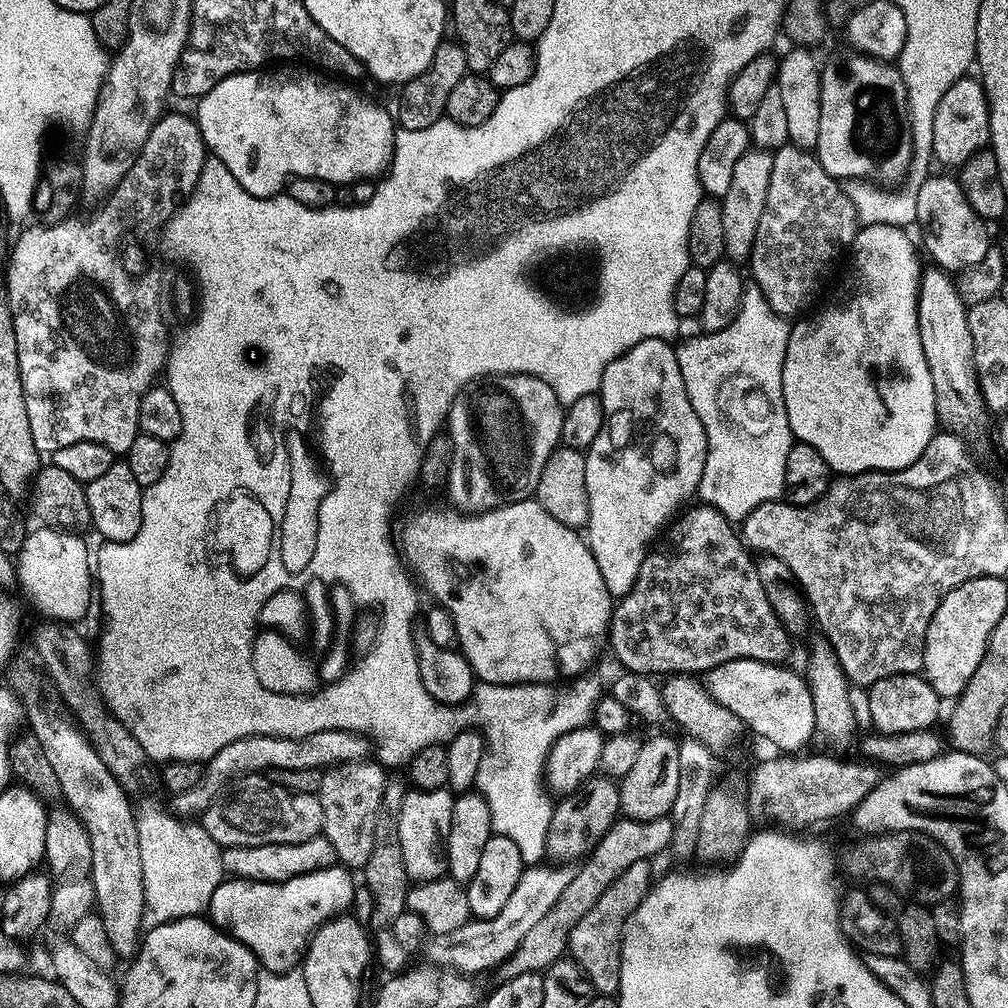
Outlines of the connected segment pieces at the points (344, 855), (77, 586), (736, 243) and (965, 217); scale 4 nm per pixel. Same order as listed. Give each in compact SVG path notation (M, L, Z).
M365 758L355 764L337 764L335 768L327 769L318 793L322 802L322 834L334 848L337 861L349 870L363 869L370 858L370 850L374 850L376 824L384 806L386 772L379 763L371 764L370 761Z
M36 526L36 529L29 531L24 537L24 545L22 550L18 553L18 580L22 585L24 583L24 588L26 591L32 595L32 600L41 608L45 613L45 617L51 618L53 620L59 620L61 622L80 622L84 615L88 612L88 607L91 606L92 600L94 604L94 564L90 559L90 552L88 556L88 544L84 541L85 537L83 535L77 534L75 532L62 532L59 528L50 528L47 526Z
M749 147L747 152L734 162L734 174L726 194L719 197L724 231L724 254L733 262L747 261L752 252L754 234L758 234L758 221L766 210L766 194L770 190L770 170L774 170L773 153L766 148Z
M929 174L922 186L918 186L915 227L920 228L924 248L932 255L931 263L949 274L959 274L986 258L990 246L989 225L976 213L974 206L966 202L966 194L955 175L936 175Z

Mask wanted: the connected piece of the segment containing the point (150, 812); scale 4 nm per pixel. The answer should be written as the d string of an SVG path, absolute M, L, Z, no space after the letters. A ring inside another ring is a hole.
M144 800L141 804L137 803L134 808L136 829L138 830L138 850L142 850L143 927L145 929L157 928L178 918L207 913L210 898L214 898L214 890L218 890L220 881L226 876L220 862L222 849L214 842L214 838L210 838L210 834L206 834L206 830L199 822L185 822L179 815L173 814L167 807L165 808L156 800Z

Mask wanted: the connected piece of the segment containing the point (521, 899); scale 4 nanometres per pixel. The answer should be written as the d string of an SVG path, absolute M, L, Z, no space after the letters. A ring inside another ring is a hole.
M541 862L535 866L525 867L522 878L518 878L518 886L514 886L514 894L510 894L506 907L498 914L494 914L494 918L469 919L468 923L458 930L439 937L439 963L465 974L486 972L490 968L499 969L505 960L512 957L514 950L518 950L522 938L526 938L531 928L538 922L542 922L546 914L550 914L558 898L562 898L566 886L570 886L573 875L573 869L564 862L557 863L555 866L548 862Z

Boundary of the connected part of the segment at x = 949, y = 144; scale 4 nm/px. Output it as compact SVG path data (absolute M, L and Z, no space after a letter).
M976 78L954 82L954 86L942 94L942 102L938 102L938 114L934 114L932 155L935 163L939 167L941 164L944 170L962 169L976 152L985 151L989 147L991 134L988 96L984 93L983 84Z

